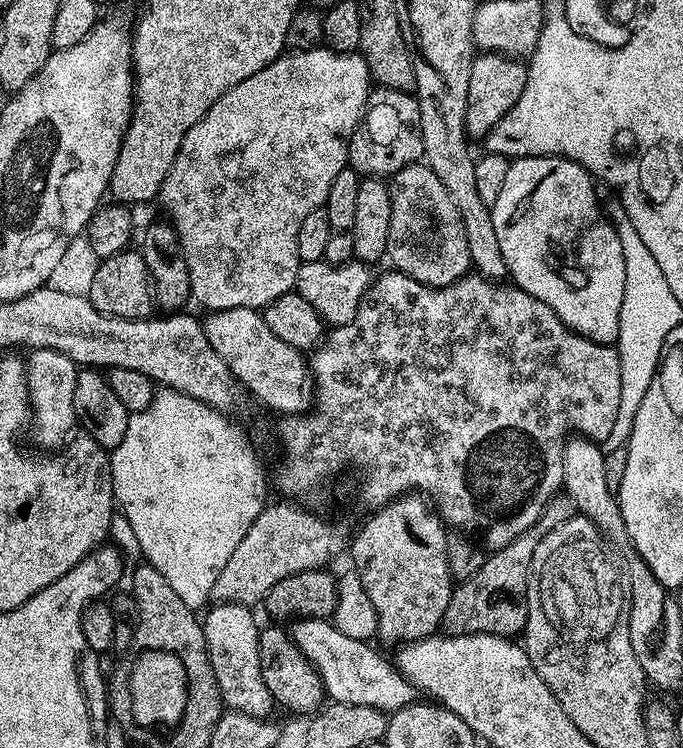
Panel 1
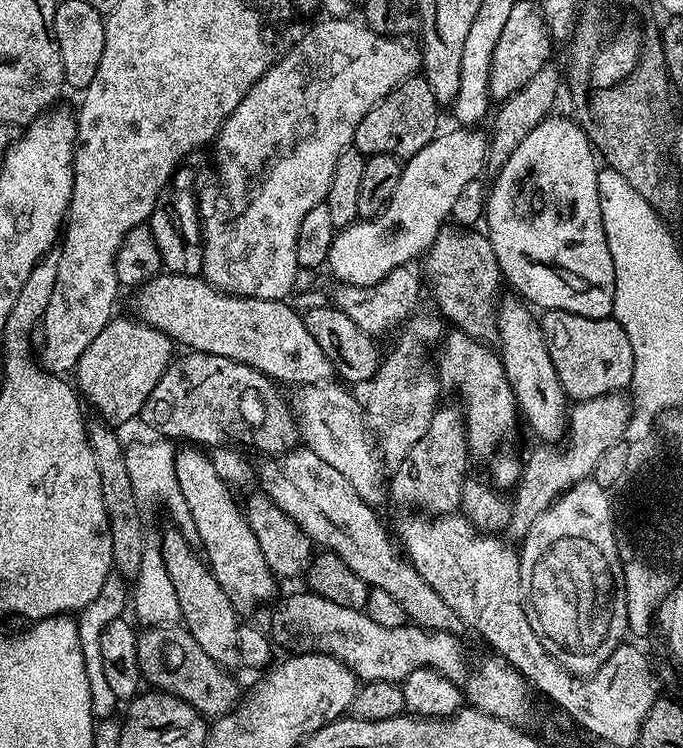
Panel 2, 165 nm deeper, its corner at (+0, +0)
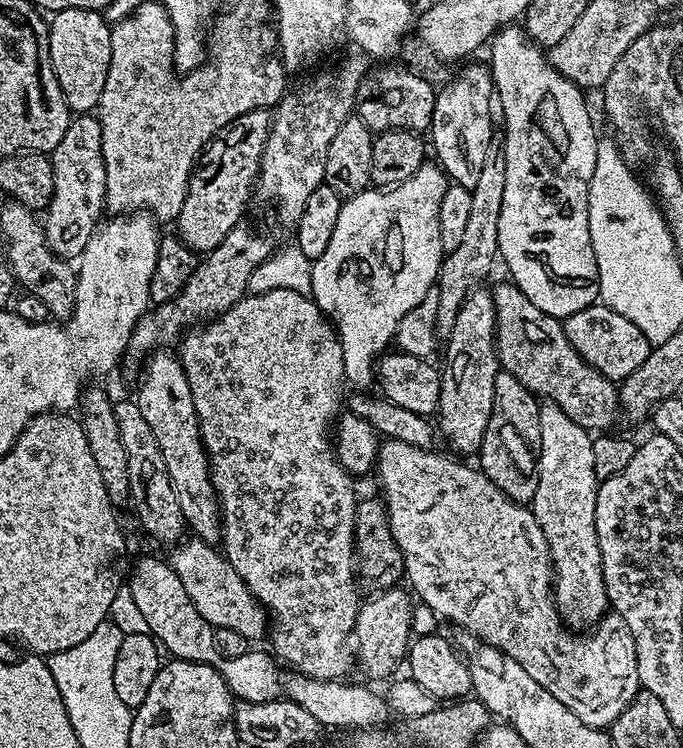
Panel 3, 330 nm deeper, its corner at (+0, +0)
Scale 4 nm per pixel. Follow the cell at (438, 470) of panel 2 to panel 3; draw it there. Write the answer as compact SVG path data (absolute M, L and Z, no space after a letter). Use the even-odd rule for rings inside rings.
M477 286L469 292L462 302L458 314L454 318L454 326L446 338L448 344L448 361L442 364L442 379L440 382L440 407L438 417L438 432L448 439L453 453L468 458L468 455L479 453L482 438L486 434L486 422L490 422L490 410L494 406L494 378L502 371L500 360L496 357L496 311L491 291L484 286Z

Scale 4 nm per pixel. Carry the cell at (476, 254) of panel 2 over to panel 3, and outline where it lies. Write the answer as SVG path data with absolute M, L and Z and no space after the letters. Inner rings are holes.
M511 282L491 289L496 311L496 357L503 371L514 374L538 398L559 406L568 418L589 432L604 432L619 417L619 391L570 346L563 323L546 314Z

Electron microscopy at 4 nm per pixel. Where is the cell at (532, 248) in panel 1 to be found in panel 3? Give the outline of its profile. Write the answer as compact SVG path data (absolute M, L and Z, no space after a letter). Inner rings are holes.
M505 26L501 28L490 40L490 49L492 48L492 64L490 63L490 71L492 74L492 87L495 95L498 97L498 112L504 115L504 149L502 149L502 155L506 162L506 190L502 190L502 214L498 214L498 256L504 264L508 267L511 283L518 286L518 290L522 290L522 294L526 294L526 298L530 298L530 302L534 302L534 306L538 306L538 310L542 310L546 314L557 318L563 318L570 314L578 314L578 310L586 310L586 306L597 303L600 295L600 285L597 284L598 278L598 266L596 265L596 259L594 258L594 246L590 242L590 222L588 221L588 191L590 190L590 178L594 178L594 162L596 161L596 155L598 154L598 146L596 145L598 139L598 133L596 128L592 125L592 112L588 109L588 104L584 101L585 93L574 82L570 82L560 73L553 70L551 64L548 62L545 49L541 48L539 44L532 43L528 38L528 33L524 31L520 26Z

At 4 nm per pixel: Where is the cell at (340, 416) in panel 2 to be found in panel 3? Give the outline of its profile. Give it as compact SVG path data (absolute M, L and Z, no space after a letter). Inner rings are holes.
M384 440L380 446L380 452L376 455L374 472L375 475L380 475L380 488L384 491L382 507L388 518L390 534L404 559L404 576L412 583L411 591L418 597L419 603L430 606L430 609L436 612L441 621L449 620L450 623L457 624L458 627L464 628L460 630L467 635L477 636L484 643L502 650L510 658L514 658L514 662L518 662L518 666L522 666L522 670L526 670L526 674L530 674L530 678L534 678L534 682L538 682L538 686L550 690L550 694L554 694L554 698L558 698L558 702L562 702L562 706L574 710L574 714L578 714L578 718L582 718L582 722L586 722L586 726L611 729L618 714L622 714L622 710L626 710L626 706L630 706L632 699L642 690L638 678L638 654L634 650L634 634L630 634L630 626L626 626L626 622L622 622L622 614L609 611L595 628L585 631L583 634L569 630L556 612L556 602L552 599L554 565L548 553L548 543L542 534L542 526L538 526L531 507L511 500L505 492L498 490L498 486L494 486L494 482L490 482L490 478L484 476L479 467L472 465L471 468L468 462L461 462L451 455L448 456L439 456L436 450L410 446L410 442L398 442L397 440Z

